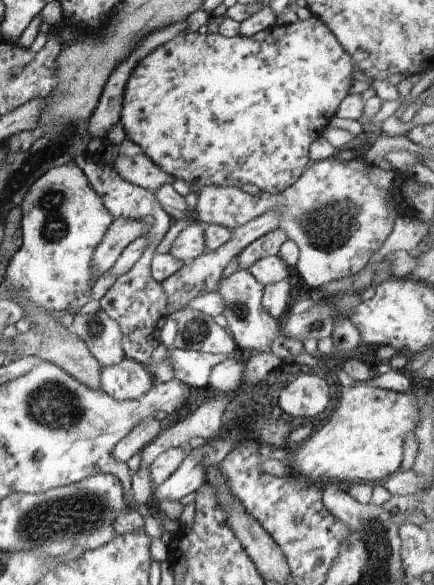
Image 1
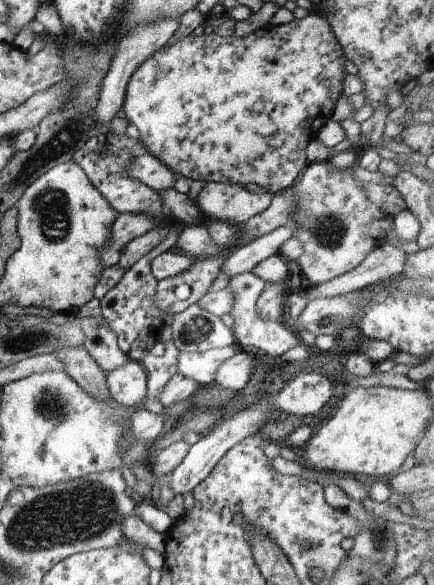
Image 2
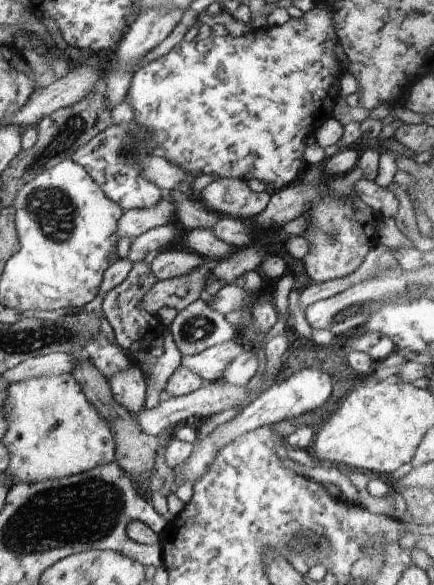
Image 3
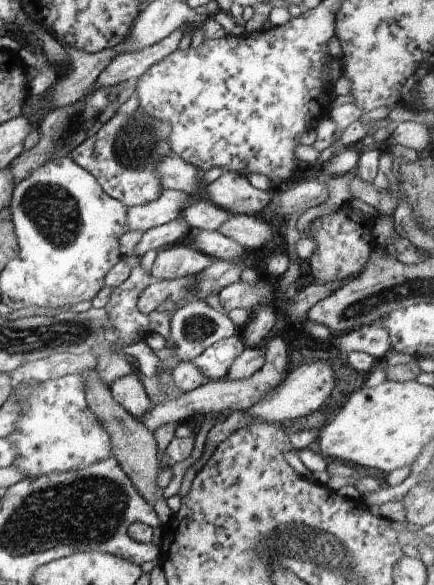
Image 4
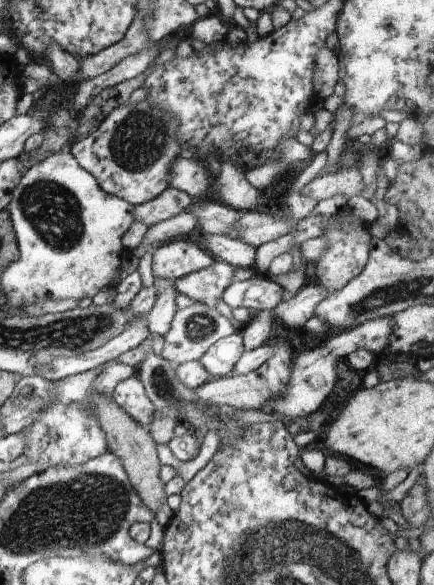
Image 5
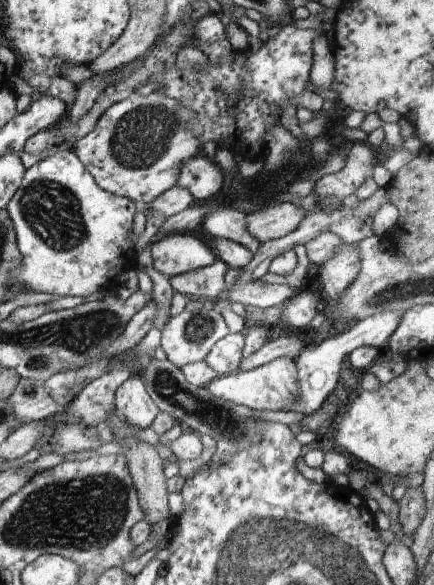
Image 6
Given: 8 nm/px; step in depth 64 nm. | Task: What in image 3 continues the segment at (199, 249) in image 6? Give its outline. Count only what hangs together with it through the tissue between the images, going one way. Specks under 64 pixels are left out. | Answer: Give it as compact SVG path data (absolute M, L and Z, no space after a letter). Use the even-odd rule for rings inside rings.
M165 248L159 251L150 266L153 276L161 281L190 274L196 268L206 265L207 262L208 260L192 251Z

